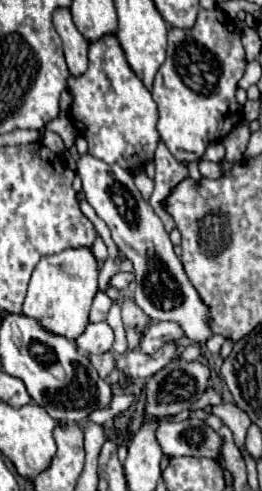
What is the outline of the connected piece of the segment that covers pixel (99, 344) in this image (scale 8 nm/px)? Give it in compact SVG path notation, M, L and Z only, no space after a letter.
M107 322L89 324L87 330L75 340L79 350L85 350L89 354L101 354L109 352L113 346L113 328Z

